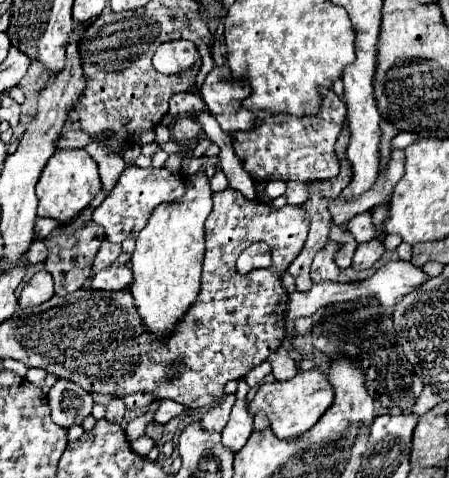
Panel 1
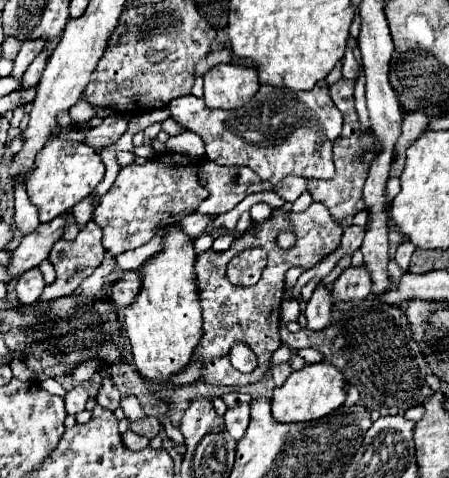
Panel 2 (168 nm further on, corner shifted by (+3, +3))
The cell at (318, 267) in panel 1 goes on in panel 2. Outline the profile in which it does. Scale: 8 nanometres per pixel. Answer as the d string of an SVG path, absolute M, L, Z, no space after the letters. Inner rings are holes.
M317 285L313 297L305 305L309 331L323 331L331 325L331 305L333 305L333 295L329 293L329 289L323 285Z

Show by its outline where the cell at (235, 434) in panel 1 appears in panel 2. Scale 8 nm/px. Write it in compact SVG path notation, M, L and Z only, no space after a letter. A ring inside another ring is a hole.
M241 403L237 407L231 407L231 409L227 409L227 413L223 417L225 417L225 429L231 433L233 439L239 441L249 425L249 405Z

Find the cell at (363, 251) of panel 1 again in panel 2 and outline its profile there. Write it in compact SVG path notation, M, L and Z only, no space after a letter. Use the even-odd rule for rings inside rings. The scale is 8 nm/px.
M349 267L341 273L341 277L333 283L335 301L365 301L371 293L369 289L369 273L365 267Z

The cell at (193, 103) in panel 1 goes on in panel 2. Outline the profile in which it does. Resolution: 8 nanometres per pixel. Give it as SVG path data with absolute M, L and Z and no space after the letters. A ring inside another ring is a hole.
M319 81L311 91L261 85L249 103L233 111L213 111L193 95L177 97L167 107L175 121L203 139L205 157L217 165L245 165L269 183L279 183L287 175L305 179L331 179L335 175L331 149L341 135L343 115L331 101L325 81Z

